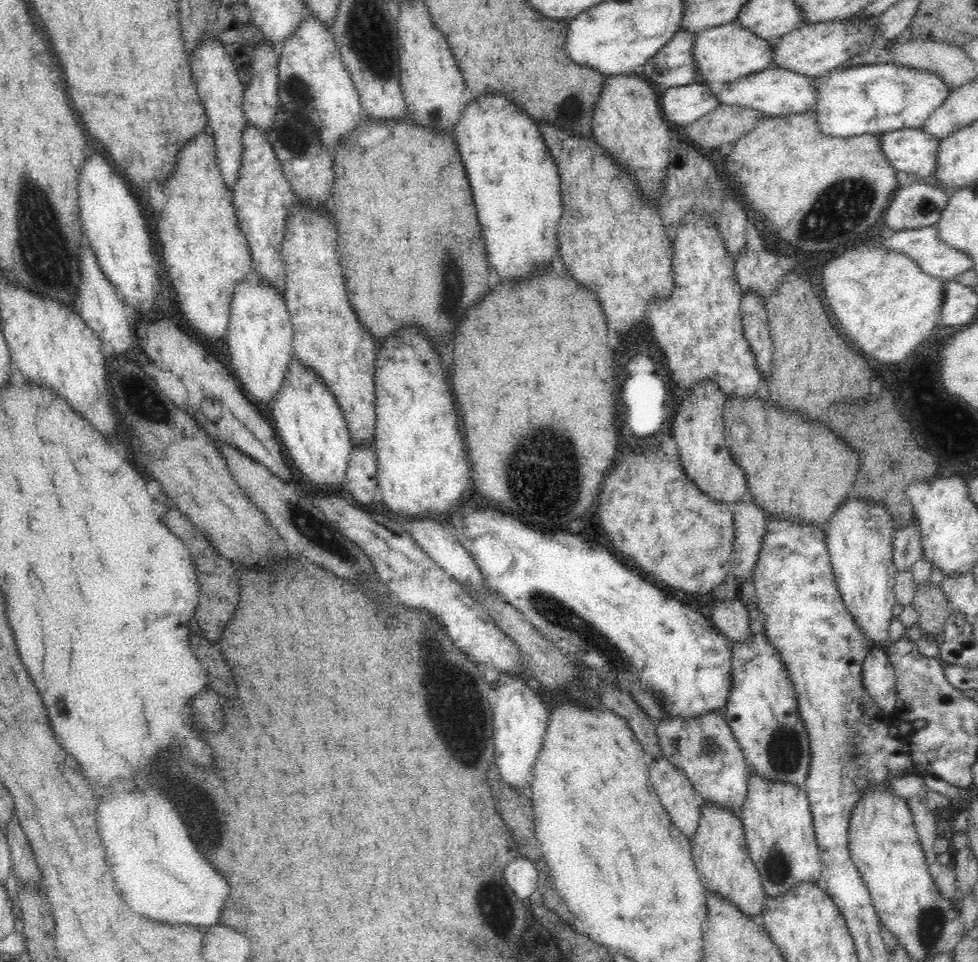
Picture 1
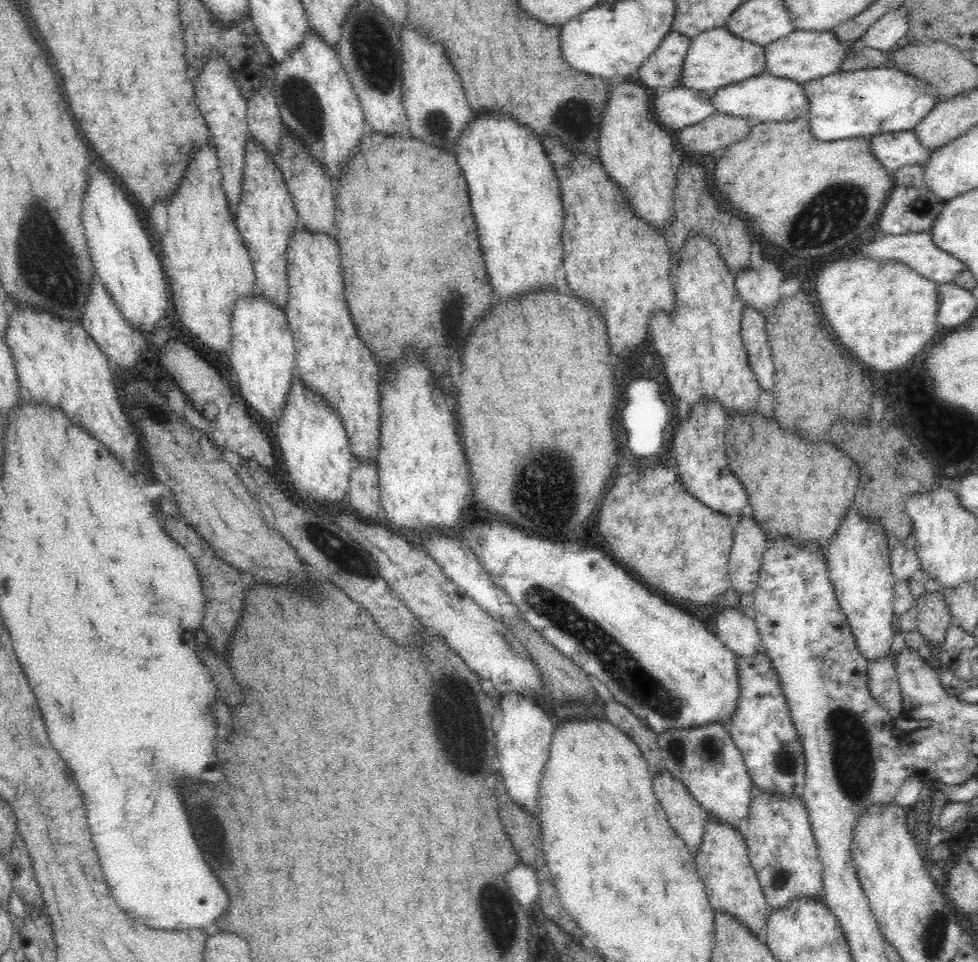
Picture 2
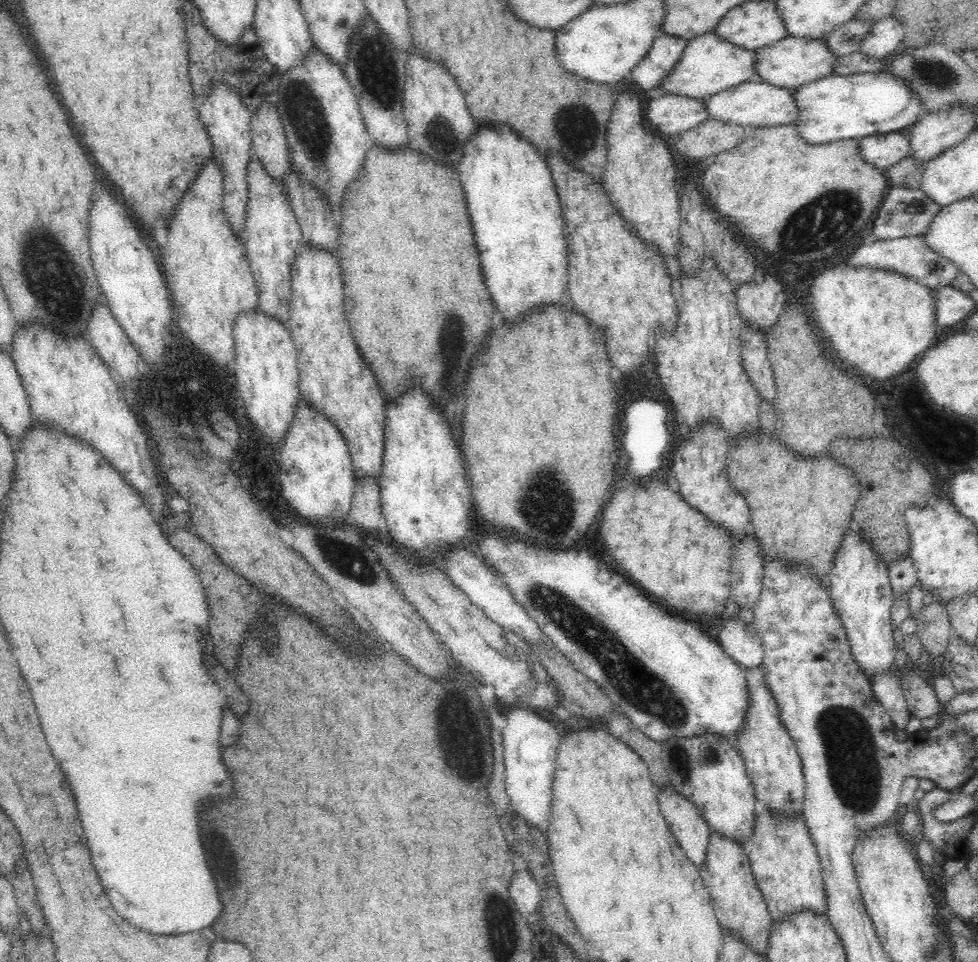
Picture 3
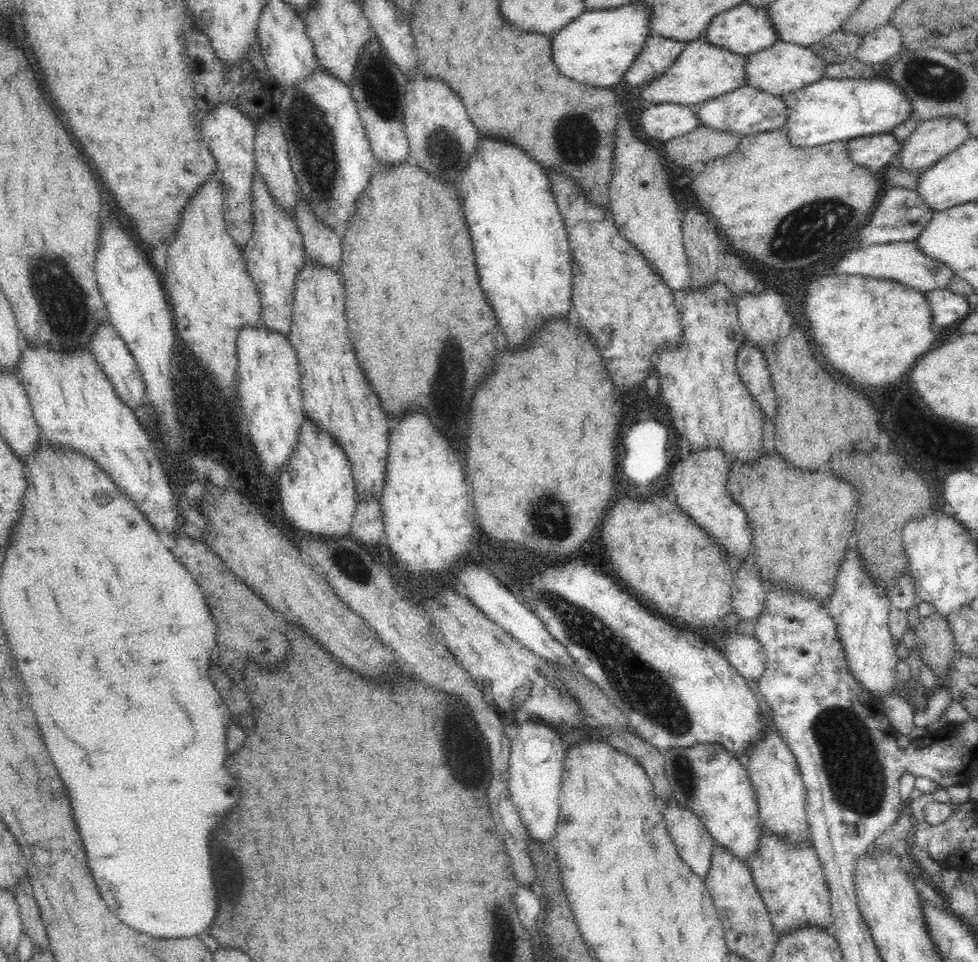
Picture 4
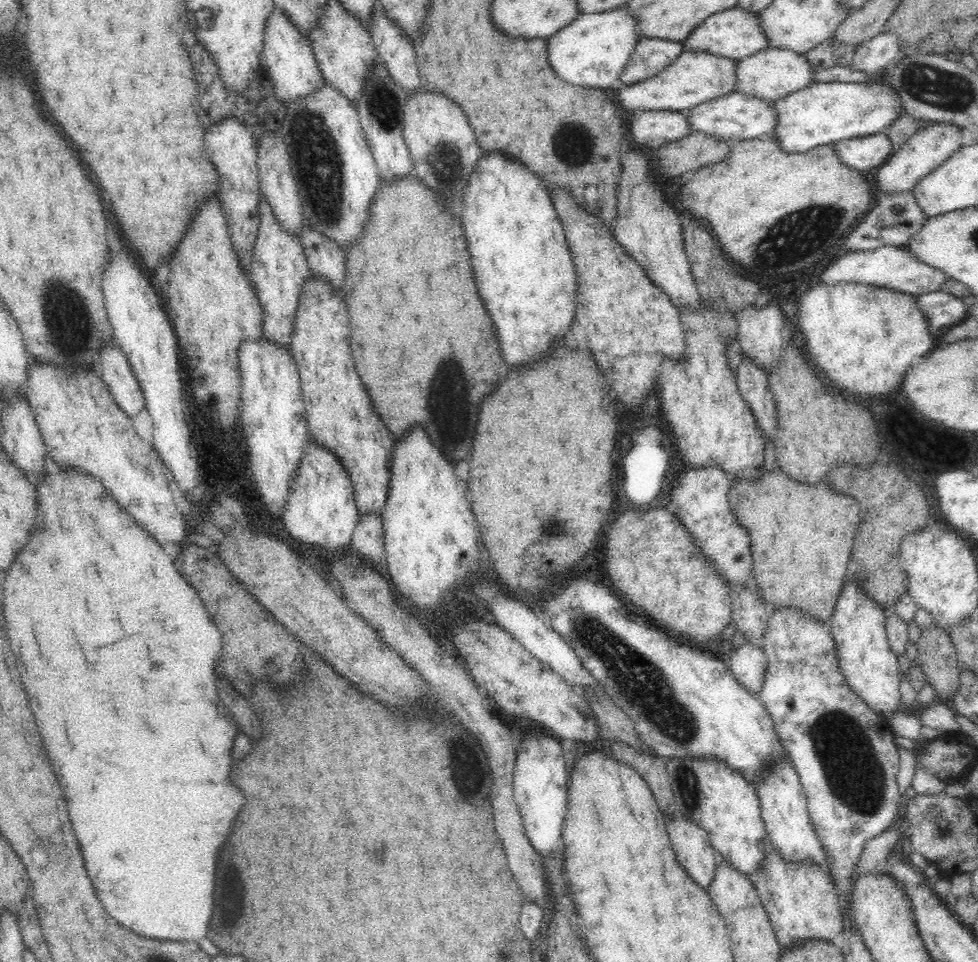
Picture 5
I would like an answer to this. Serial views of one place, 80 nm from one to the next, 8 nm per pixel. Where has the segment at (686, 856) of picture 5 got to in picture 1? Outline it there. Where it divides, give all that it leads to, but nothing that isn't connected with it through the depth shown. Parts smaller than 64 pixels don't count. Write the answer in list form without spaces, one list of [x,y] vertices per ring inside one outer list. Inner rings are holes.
[[[664,757],[649,765],[649,782],[656,791],[662,806],[676,828],[688,840],[693,839],[699,827],[701,806],[700,794],[692,788],[688,777]]]

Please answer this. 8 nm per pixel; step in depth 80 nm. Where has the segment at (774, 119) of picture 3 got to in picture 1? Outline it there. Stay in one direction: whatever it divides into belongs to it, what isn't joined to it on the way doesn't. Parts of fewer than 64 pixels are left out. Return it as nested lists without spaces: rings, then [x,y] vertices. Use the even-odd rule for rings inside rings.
[[[770,66],[760,72],[747,74],[716,88],[716,100],[720,105],[738,105],[754,109],[764,116],[777,117],[812,112],[813,106],[816,104],[816,89],[812,87],[812,78],[780,67]]]

